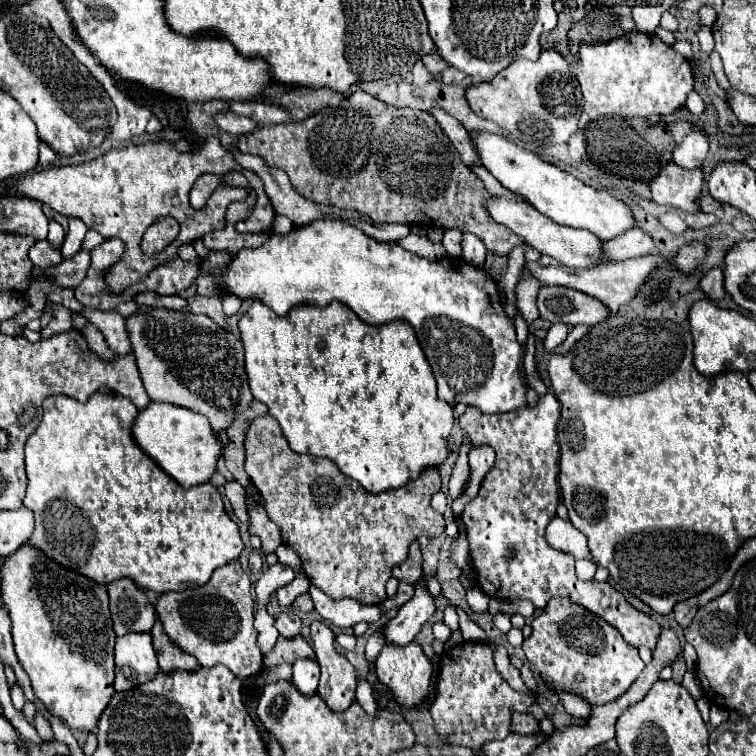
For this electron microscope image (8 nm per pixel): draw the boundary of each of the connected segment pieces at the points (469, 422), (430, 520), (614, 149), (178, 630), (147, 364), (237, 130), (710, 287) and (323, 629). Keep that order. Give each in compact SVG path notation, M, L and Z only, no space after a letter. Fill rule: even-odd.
M548 393L540 397L536 407L522 407L502 415L466 409L460 419L462 433L468 435L472 445L490 445L496 449L494 467L484 477L480 493L462 513L468 527L478 583L488 597L512 601L528 599L538 609L544 609L552 597L570 597L574 603L614 625L632 647L648 647L654 651L662 631L660 625L650 615L634 609L610 583L598 583L594 579L580 581L574 571L574 557L554 551L544 539L544 529L556 515L558 503L558 417L560 405L556 397ZM508 549L516 551L512 561L506 559Z
M272 415L256 417L256 421L252 421L248 427L248 437L244 443L246 473L250 475L252 485L264 497L266 513L278 525L282 543L300 555L310 583L314 583L334 601L352 597L364 605L382 603L386 599L384 585L392 577L392 567L406 561L412 541L416 541L420 535L440 537L444 533L444 517L430 507L430 497L440 491L440 473L436 465L426 467L418 479L406 483L404 487L372 495L354 479L340 473L334 461L294 453Z
M598 117L586 125L584 139L590 161L596 163L600 169L616 175L622 181L620 187L634 183L626 189L644 199L650 199L652 193L648 191L648 185L654 181L656 175L660 175L660 169L664 169L664 165L672 161L672 149L676 147L674 137L664 123L652 125L648 119L640 117Z
M238 561L216 569L204 587L160 595L156 613L168 637L182 651L196 657L202 667L222 663L238 679L248 679L262 671L262 653L256 647L252 583Z
M142 309L128 315L126 333L150 401L166 401L202 413L216 433L228 429L234 417L250 405L242 343L206 315Z
M230 111L218 113L216 123L218 123L220 131L230 133L232 137L242 137L242 133L254 133L258 129L258 123L254 123L252 119L236 115L236 113L230 113Z
M720 267L710 269L710 271L700 279L700 287L702 287L702 291L708 295L708 299L712 299L712 301L724 299L726 289L724 289L724 273L722 273L722 269L720 269Z
M312 623L312 641L322 669L318 693L334 711L350 707L356 691L356 669L334 649L334 633L324 623Z

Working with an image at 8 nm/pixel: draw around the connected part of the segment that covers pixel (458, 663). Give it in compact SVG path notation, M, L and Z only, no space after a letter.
M464 643L442 655L436 699L430 707L436 733L442 743L470 747L474 753L484 743L504 739L511 733L512 711L528 711L536 693L516 693L494 667L492 649L482 643Z

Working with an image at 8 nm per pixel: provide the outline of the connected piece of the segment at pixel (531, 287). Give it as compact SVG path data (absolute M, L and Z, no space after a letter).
M524 269L520 271L520 281L516 285L516 299L518 299L518 309L526 323L530 325L534 319L538 319L538 309L536 309L536 295L538 295L540 283L532 281L532 277L524 277Z

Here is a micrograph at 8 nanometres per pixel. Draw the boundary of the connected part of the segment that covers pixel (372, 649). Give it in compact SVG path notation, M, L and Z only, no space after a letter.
M380 627L370 639L368 639L368 643L366 643L366 659L368 659L368 663L374 663L376 661L376 655L380 653L380 649L382 649L382 645L384 645L384 627Z

